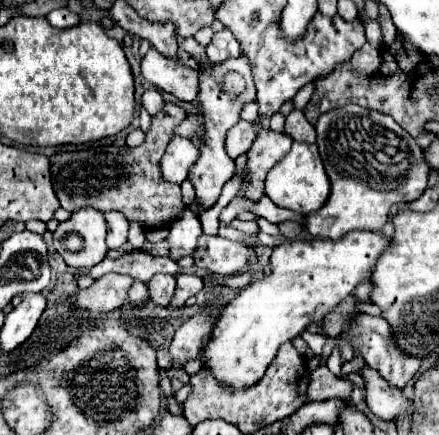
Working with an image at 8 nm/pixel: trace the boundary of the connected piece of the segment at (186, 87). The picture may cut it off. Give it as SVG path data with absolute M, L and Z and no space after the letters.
M153 46L141 60L141 74L155 88L169 92L183 102L193 102L197 98L199 92L197 72L183 64L173 64L173 60L167 60Z

